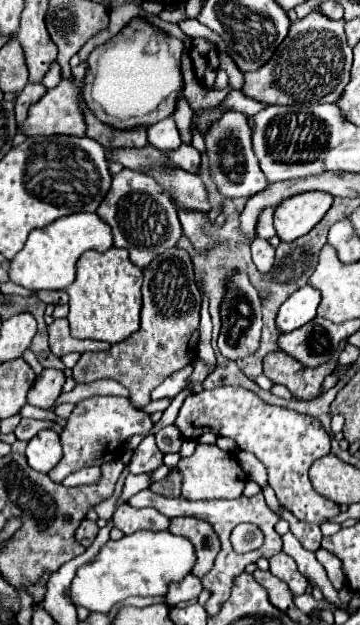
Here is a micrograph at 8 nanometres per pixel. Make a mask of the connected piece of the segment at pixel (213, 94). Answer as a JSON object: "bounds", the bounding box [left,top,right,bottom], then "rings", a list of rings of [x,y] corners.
{"bounds":[181,52,232,110],"rings":[[[183,52],[181,71],[184,79],[182,95],[193,110],[218,106],[232,90],[228,85],[223,90],[207,90],[196,79],[189,54]]]}

